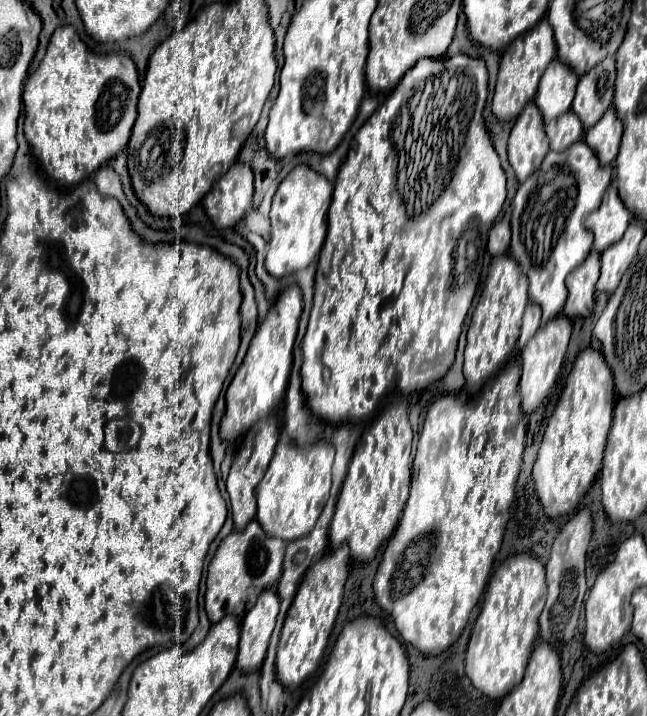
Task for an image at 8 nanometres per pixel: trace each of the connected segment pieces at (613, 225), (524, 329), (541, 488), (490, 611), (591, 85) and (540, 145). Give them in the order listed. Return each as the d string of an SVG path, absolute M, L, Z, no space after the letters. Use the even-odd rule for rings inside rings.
M611 183L603 195L603 201L597 211L593 211L587 217L587 227L595 235L593 249L597 253L605 251L611 243L619 241L631 221L631 213L623 207L623 201L619 199L619 193L615 191L615 185Z
M529 303L527 309L525 309L525 315L523 315L523 325L521 325L521 335L519 335L519 341L517 341L517 347L525 347L525 343L535 335L535 331L539 329L539 323L541 323L541 311L539 311L539 305L535 303Z
M593 349L581 351L573 363L573 371L567 377L561 399L547 423L533 465L533 483L547 517L557 519L571 513L591 487L597 471L601 469L603 449L613 419L613 407L615 387L607 363Z
M511 555L493 571L481 603L481 613L471 631L465 657L467 677L483 695L501 699L521 683L533 643L537 641L537 621L539 611L543 611L545 591L545 567L533 555Z
M609 55L595 69L579 77L577 93L571 109L579 115L583 129L595 125L601 115L611 107L615 89L615 57Z
M531 101L517 117L507 141L509 163L519 183L523 183L539 167L539 163L543 163L547 151L549 143L545 135L545 123L541 111Z

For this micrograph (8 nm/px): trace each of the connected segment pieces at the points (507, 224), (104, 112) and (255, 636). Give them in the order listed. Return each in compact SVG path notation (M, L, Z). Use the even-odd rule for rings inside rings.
M507 209L503 219L495 223L493 229L489 231L487 251L491 255L503 255L509 249L509 241L511 241L511 209Z
M73 25L59 27L49 41L41 65L27 77L23 91L25 139L47 175L61 185L79 185L95 169L113 159L129 141L131 127L137 119L139 93L141 85L131 57L117 53L97 55L85 47ZM49 71L67 71L59 83L69 83L69 111L59 111L53 105L57 103L55 95L49 101Z
M271 585L267 587L267 591L263 591L263 595L259 595L255 607L243 619L237 655L237 667L241 671L253 671L261 667L267 653L271 631L275 627L277 613L279 597L275 593L275 585Z

